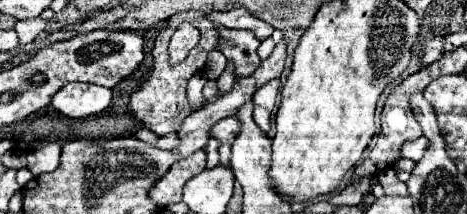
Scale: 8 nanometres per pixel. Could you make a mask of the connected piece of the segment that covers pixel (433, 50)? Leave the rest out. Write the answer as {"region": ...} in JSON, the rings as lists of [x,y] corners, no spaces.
{"region":[[[434,38],[424,46],[424,54],[422,54],[422,66],[430,66],[434,60],[438,60],[444,50],[442,50],[442,42],[444,38]]]}

